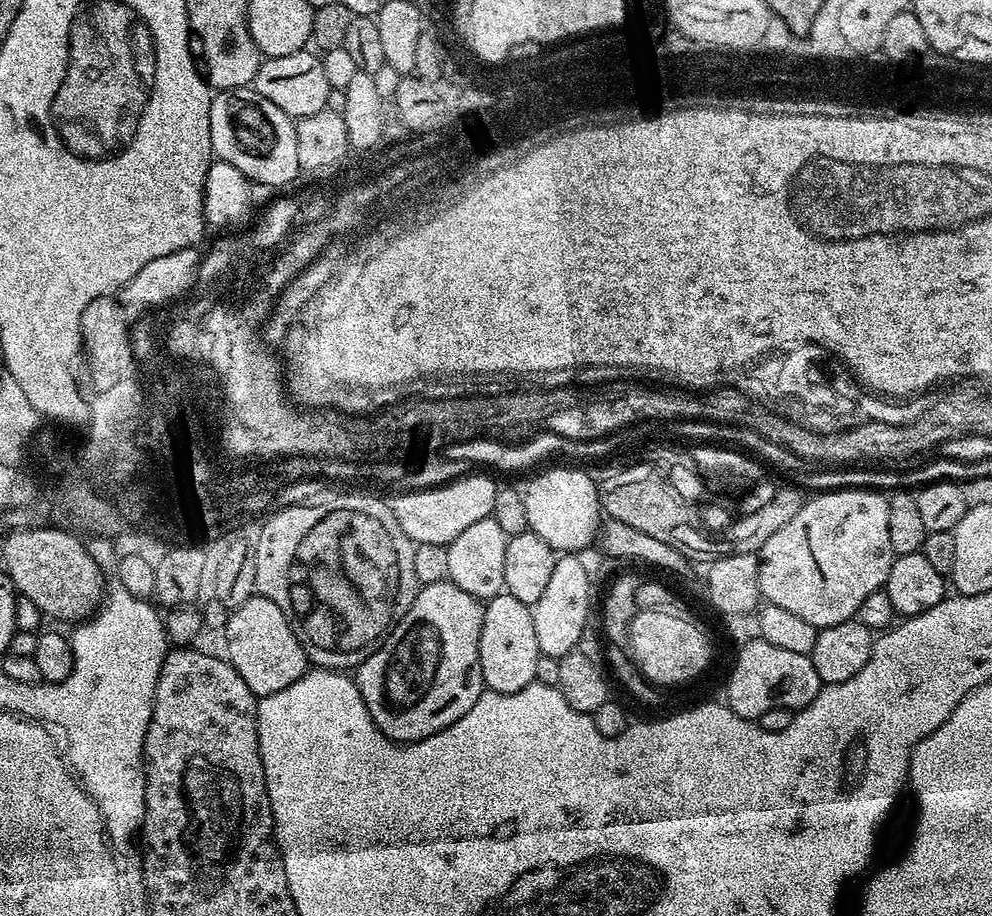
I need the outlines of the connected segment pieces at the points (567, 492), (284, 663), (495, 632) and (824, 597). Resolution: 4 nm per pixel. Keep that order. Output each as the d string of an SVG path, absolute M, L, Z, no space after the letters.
M568 466L572 468L552 468L549 472L544 472L541 476L536 476L528 485L523 485L522 495L524 497L524 505L526 506L526 518L528 519L528 527L534 533L538 534L538 538L542 538L547 542L551 548L556 549L557 553L560 554L580 554L583 553L583 548L587 546L588 543L595 541L597 539L598 533L602 528L602 509L600 506L600 494L598 491L597 481L591 480L586 473L583 472L583 467L580 466Z
M254 594L249 600L242 602L242 606L231 609L229 616L232 617L229 618L228 625L224 628L224 636L228 639L226 659L246 682L246 686L250 686L250 690L256 697L278 694L282 690L286 690L286 686L298 682L298 678L302 678L304 673L309 671L310 661L304 653L304 645L300 643L294 630L288 625L287 614L278 610L278 606L274 606L274 602L270 602L270 598Z
M506 591L484 604L482 634L478 642L484 687L489 692L514 694L535 681L535 666L541 656L538 638L534 638L534 618L527 604L518 602Z
M824 490L813 500L797 507L794 518L781 524L758 553L758 582L761 597L782 610L790 610L816 629L838 626L838 622L853 619L870 594L881 591L888 580L894 553L890 546L890 510L888 496L876 490Z

